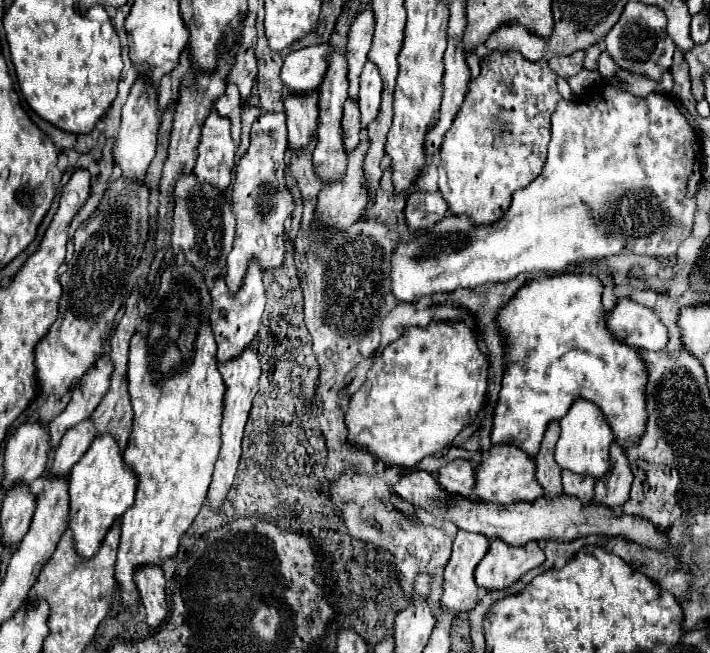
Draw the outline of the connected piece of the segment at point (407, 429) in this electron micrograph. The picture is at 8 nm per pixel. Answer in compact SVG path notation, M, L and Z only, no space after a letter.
M434 321L428 327L406 327L402 337L386 345L368 371L364 385L350 397L346 411L348 443L352 449L368 451L386 465L414 467L424 457L444 449L468 425L482 407L488 387L488 361L478 349L474 331L456 321L454 327L446 321Z

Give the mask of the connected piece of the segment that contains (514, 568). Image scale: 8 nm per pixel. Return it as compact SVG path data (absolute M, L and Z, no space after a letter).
M492 539L486 557L476 567L476 585L484 589L506 589L526 571L538 567L544 559L544 551L538 543L512 547L502 539Z

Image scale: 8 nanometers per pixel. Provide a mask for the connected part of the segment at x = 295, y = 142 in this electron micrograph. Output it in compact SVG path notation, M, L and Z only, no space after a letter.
M288 95L284 107L290 149L300 151L310 143L318 127L318 95Z

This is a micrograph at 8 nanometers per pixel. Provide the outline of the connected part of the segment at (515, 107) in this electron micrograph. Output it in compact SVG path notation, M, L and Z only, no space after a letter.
M492 51L482 59L480 67L480 77L470 81L466 99L444 137L438 173L440 193L452 215L466 215L476 225L494 225L504 217L504 211L508 211L512 193L524 189L540 175L550 143L550 115L562 97L556 87L558 75L548 67L546 61L534 63L518 51Z

